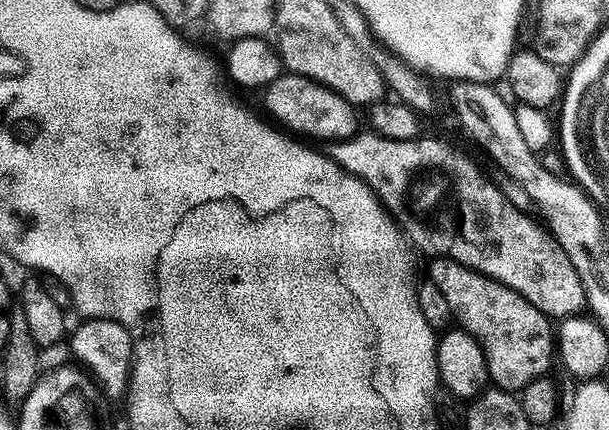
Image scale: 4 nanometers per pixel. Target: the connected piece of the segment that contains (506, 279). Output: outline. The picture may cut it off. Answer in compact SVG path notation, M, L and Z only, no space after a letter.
M362 131L354 134L353 137L347 138L345 141L335 142L331 146L331 149L331 160L337 162L346 172L364 181L379 199L385 198L386 189L388 192L394 193L394 198L388 201L388 212L390 216L398 222L401 232L408 238L409 244L413 248L415 245L420 252L427 253L427 258L451 257L454 261L458 261L462 265L469 265L471 269L475 269L478 273L483 273L486 277L502 281L512 291L524 295L524 299L528 299L528 303L535 305L540 312L546 314L551 319L573 317L581 314L586 309L586 296L584 295L584 287L580 287L580 275L576 271L576 267L572 267L571 260L568 259L567 255L561 249L560 243L556 241L549 230L539 224L529 212L523 212L511 198L505 197L499 191L495 182L490 177L486 178L468 158L460 153L456 153L450 146L445 145L444 142L437 141L434 137L425 137L425 135L419 135L414 140L409 141L389 141L373 131Z

